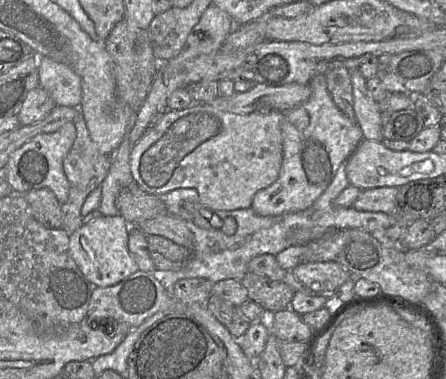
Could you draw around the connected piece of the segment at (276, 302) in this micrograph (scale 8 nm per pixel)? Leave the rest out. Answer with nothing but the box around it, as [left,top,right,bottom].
[240,272,295,312]

